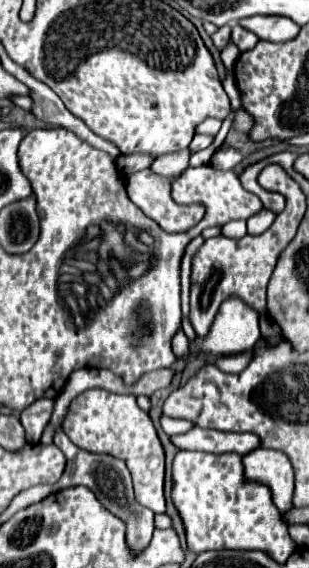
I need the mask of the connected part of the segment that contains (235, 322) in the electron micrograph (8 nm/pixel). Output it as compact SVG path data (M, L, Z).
M230 297L222 303L211 327L211 354L199 354L199 343L190 342L187 362L197 358L213 364L220 355L250 351L260 337L260 315L246 303Z

